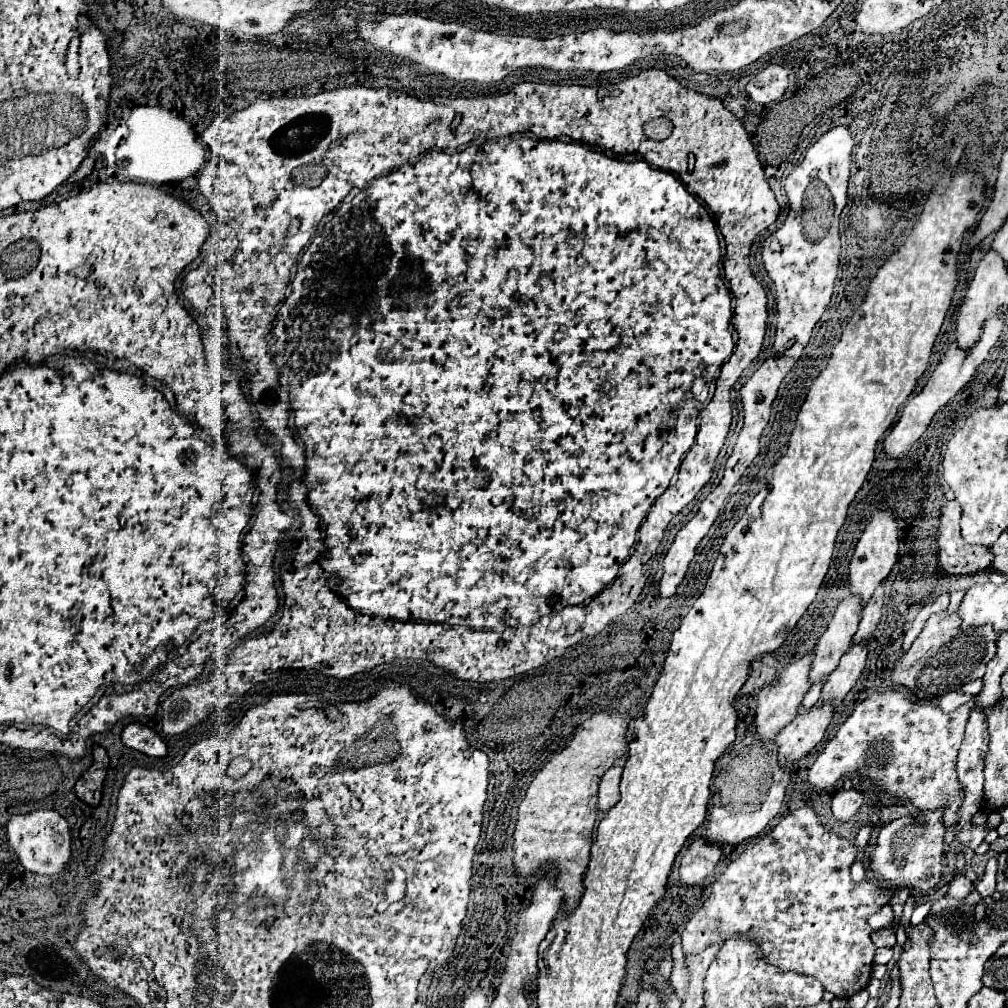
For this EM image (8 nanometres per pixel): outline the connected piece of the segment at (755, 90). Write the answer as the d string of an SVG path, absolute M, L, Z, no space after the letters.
M770 64L748 82L746 92L754 102L768 104L780 100L786 88L788 88L788 70L784 66Z

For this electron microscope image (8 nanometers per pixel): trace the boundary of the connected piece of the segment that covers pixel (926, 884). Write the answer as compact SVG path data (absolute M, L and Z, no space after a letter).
M942 808L934 812L920 812L918 816L896 818L878 832L876 848L868 858L868 870L894 888L908 888L914 890L916 896L924 896L936 888L942 878L946 844L944 832L946 826L942 824Z

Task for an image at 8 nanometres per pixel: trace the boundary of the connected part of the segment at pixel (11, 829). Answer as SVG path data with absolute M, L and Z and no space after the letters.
M34 810L28 814L12 814L6 822L6 838L16 852L20 864L36 874L58 874L70 858L68 822L54 810Z

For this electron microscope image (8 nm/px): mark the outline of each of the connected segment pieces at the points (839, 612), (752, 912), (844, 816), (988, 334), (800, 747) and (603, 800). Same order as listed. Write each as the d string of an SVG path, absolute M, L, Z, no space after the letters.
M848 596L838 604L830 626L826 628L814 650L814 660L810 666L812 684L822 682L826 676L830 676L836 670L838 660L850 648L850 640L858 630L860 610L862 604L858 596Z
M804 806L794 810L752 848L744 850L712 884L710 898L692 916L682 932L684 954L698 954L704 950L704 946L724 942L730 936L746 936L758 944L766 964L772 964L784 972L790 970L804 976L814 976L834 996L850 998L858 990L866 988L870 980L876 946L870 940L872 928L866 924L866 918L890 902L888 884L872 880L854 884L850 880L850 864L854 860L856 846L846 838L826 832L812 808Z
M852 788L852 790L840 790L834 794L834 806L832 812L840 822L848 822L858 808L862 806L862 796Z
M1000 318L988 320L988 322L984 324L984 332L982 332L980 340L974 344L974 348L970 348L970 352L960 350L956 344L950 344L944 360L936 366L936 370L934 370L932 376L928 378L926 386L924 386L916 396L912 396L912 398L906 402L906 406L902 408L902 416L898 418L898 422L894 424L894 428L890 430L890 434L886 436L886 440L884 440L884 452L886 452L888 458L900 458L902 454L906 454L906 452L914 446L914 442L926 432L932 416L934 416L950 398L954 398L954 396L964 388L964 384L970 382L970 378L972 378L972 374L976 372L976 368L982 364L982 360L986 360L988 350L996 344L996 340L998 340L998 336L1000 336L1000 332L1002 332L1002 326L1004 326L1004 324L1002 324Z
M830 702L820 708L800 708L794 722L782 728L782 732L774 740L778 746L778 762L782 766L790 766L806 756L816 744L820 744L830 724L832 712L834 708Z
M612 766L600 782L600 790L598 790L598 808L602 812L608 812L618 800L620 800L620 792L618 792L618 784L622 776L622 768L620 766Z

